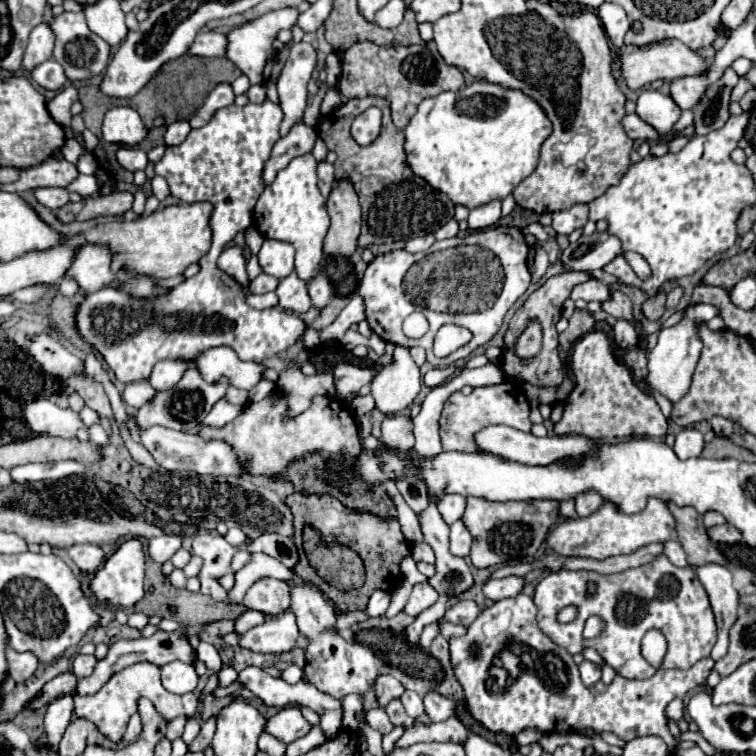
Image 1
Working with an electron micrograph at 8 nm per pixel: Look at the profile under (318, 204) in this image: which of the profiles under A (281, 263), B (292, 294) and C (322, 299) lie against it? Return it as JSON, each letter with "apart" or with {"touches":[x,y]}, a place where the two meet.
{"A":{"touches":[289,243]},"B":{"touches":[300,277]},"C":{"touches":[314,275]}}

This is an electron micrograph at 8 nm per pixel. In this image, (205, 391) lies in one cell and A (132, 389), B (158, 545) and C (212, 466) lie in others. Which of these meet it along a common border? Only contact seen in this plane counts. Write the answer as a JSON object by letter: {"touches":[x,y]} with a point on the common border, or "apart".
{"A":{"touches":[146,401]},"B":"apart","C":{"touches":[167,427]}}

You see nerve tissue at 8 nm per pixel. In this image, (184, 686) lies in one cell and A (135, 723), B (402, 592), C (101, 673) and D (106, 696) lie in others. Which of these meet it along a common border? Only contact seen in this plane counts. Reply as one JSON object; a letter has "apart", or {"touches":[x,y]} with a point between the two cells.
{"A":"apart","B":"apart","C":{"touches":[178,660]},"D":{"touches":[167,689]}}

